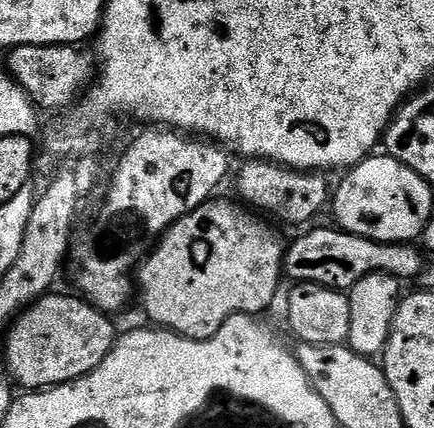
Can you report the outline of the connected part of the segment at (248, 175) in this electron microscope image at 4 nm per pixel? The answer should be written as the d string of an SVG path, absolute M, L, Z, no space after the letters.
M249 160L244 165L237 174L237 190L242 198L240 201L258 215L278 218L289 226L301 226L311 221L324 206L326 209L330 201L331 186L325 183L324 173L291 170L288 166L278 166L276 162L268 160Z

